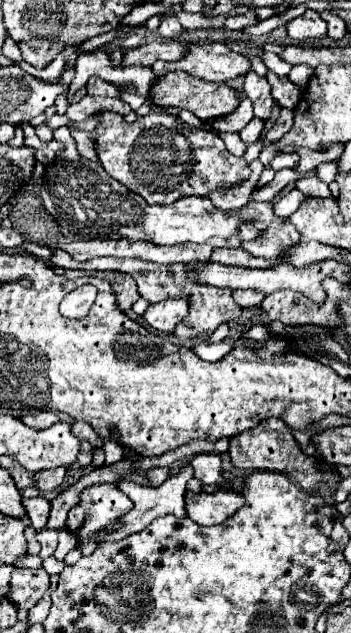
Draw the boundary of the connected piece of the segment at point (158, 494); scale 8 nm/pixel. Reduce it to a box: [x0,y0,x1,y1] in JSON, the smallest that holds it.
[99,462,195,540]

